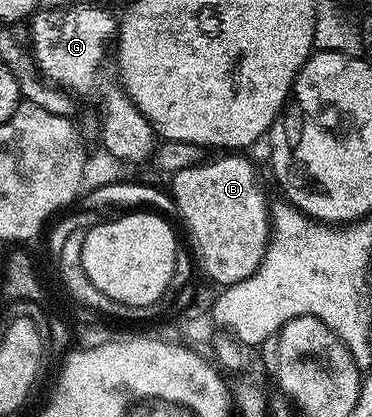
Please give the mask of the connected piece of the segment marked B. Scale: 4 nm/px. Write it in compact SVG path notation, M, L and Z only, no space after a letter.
M222 154L219 160L213 158L192 166L190 169L173 173L169 191L177 208L176 216L182 219L186 232L190 235L189 247L197 267L207 272L209 279L218 286L244 282L260 266L270 240L270 213L266 196L258 185L254 168L242 154Z

